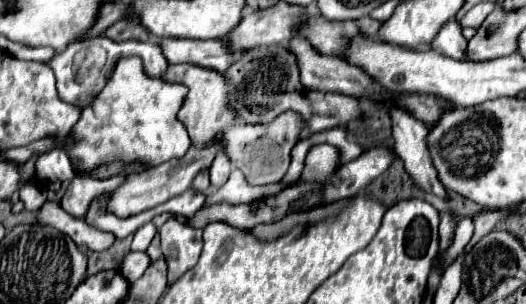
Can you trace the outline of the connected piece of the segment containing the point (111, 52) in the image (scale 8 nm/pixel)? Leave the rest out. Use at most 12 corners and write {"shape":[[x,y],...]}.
{"shape":[[77,40],[47,66],[59,98],[85,108],[115,64],[139,56],[149,76],[169,68],[155,40]]}

